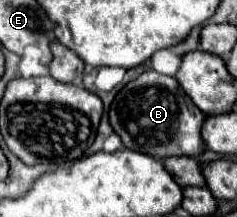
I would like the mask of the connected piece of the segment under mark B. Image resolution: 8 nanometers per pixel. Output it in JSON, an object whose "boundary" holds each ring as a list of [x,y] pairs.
{"boundary":[[[154,70],[142,72],[134,82],[130,80],[116,94],[110,104],[108,118],[126,148],[144,152],[158,160],[182,154],[196,156],[204,144],[200,136],[204,114],[196,108],[196,104],[172,76],[164,76]]]}

